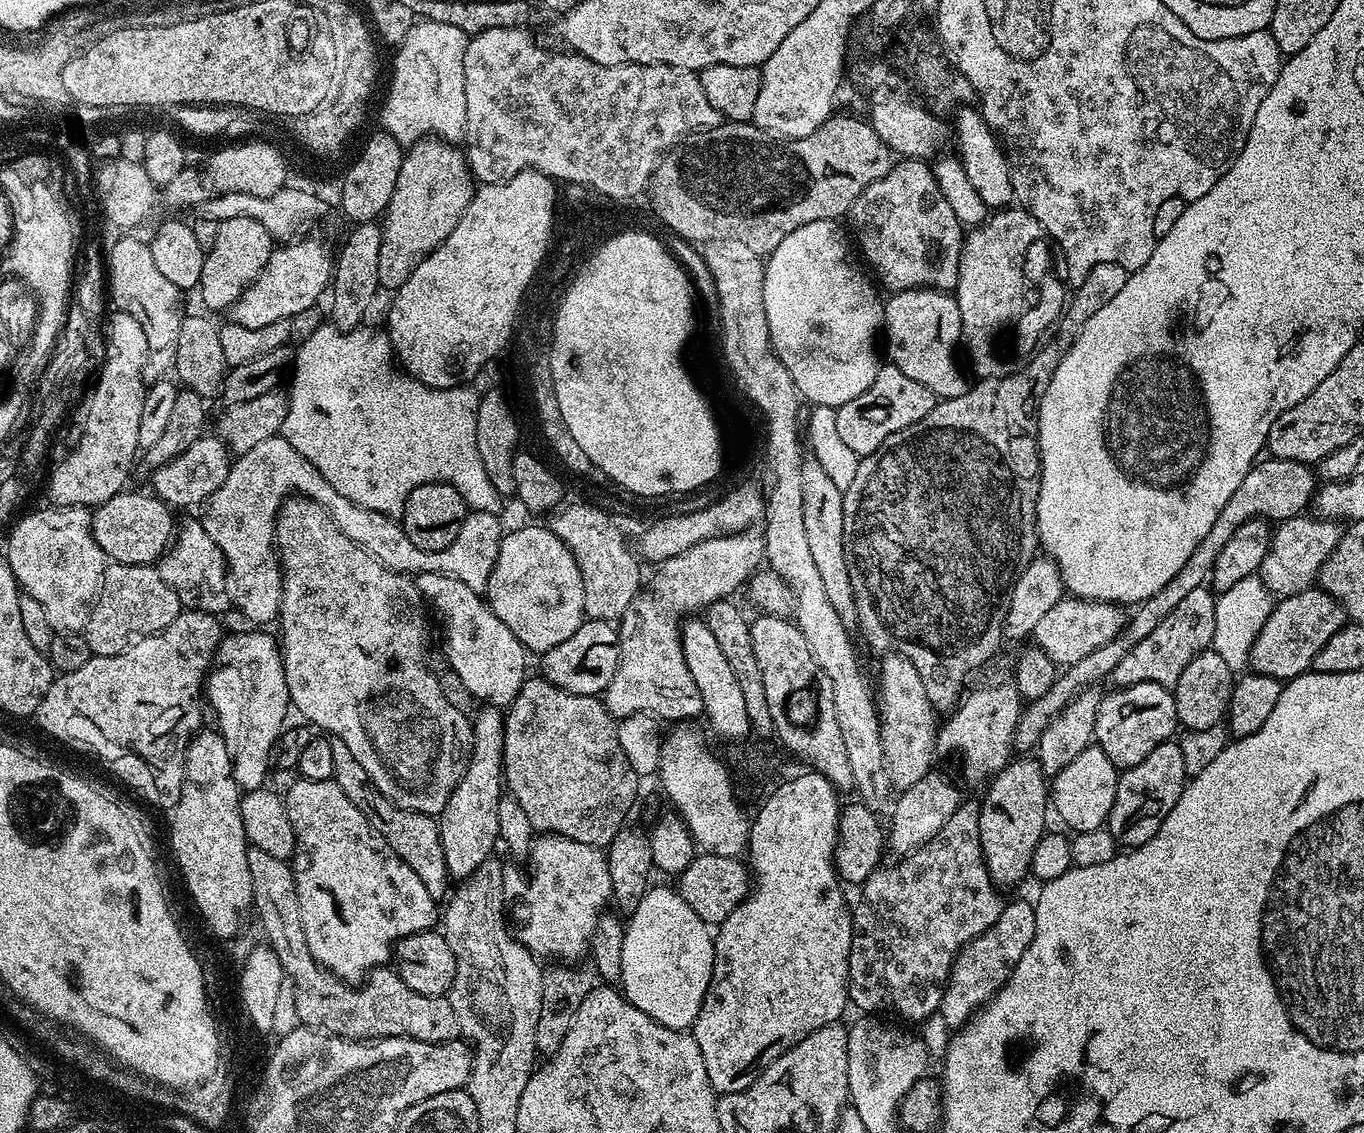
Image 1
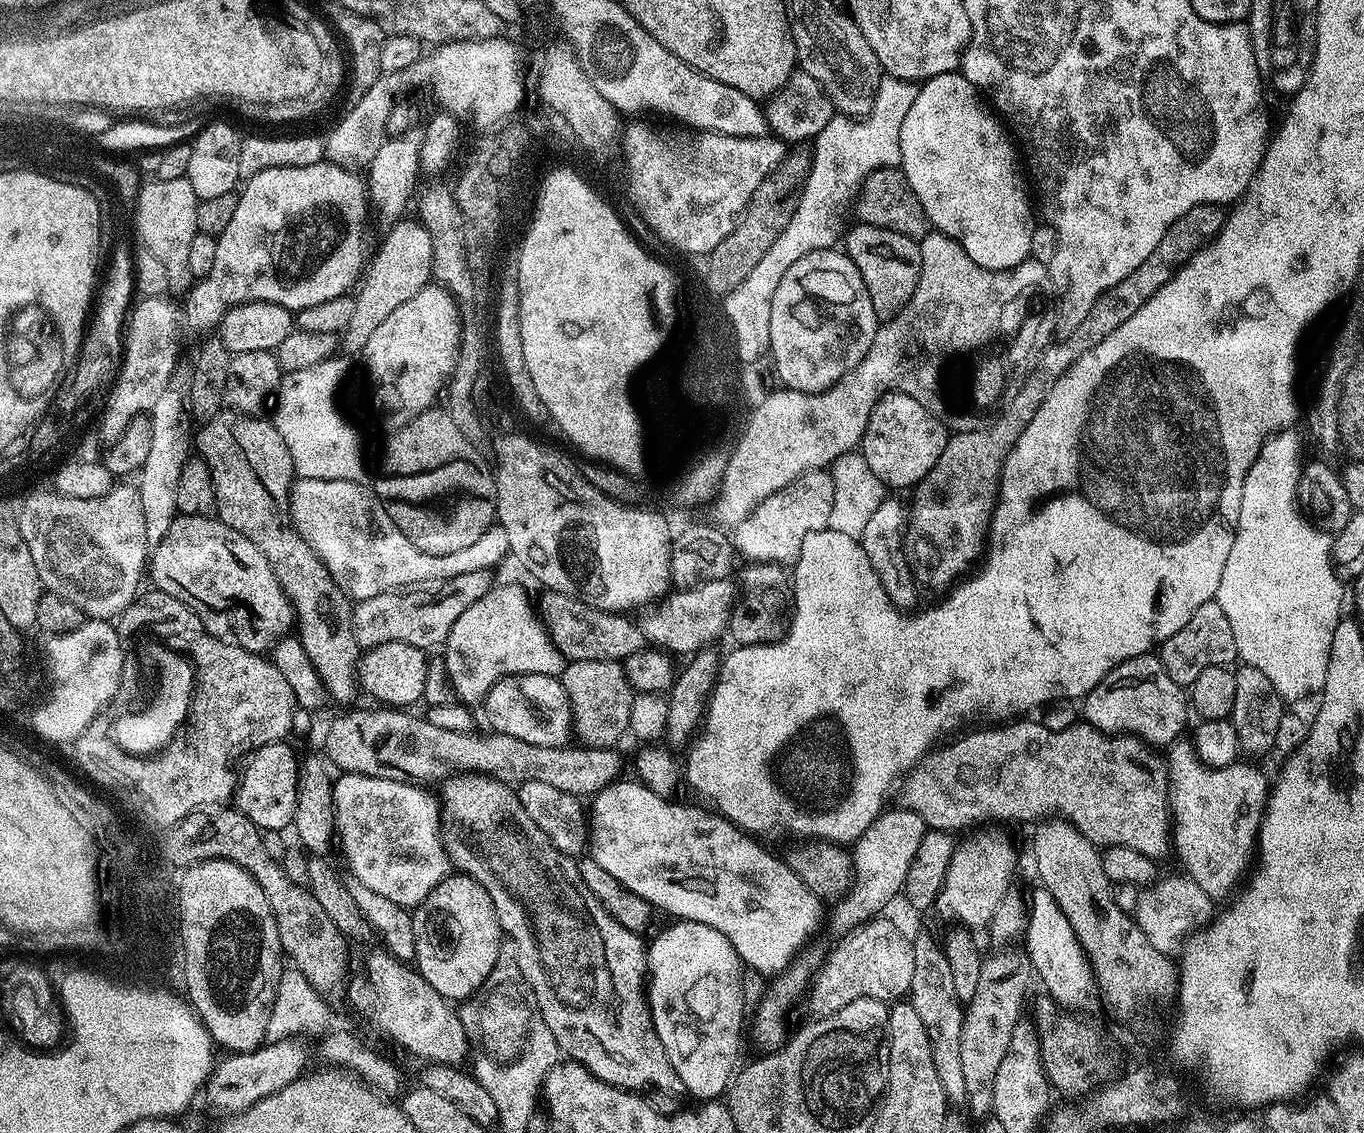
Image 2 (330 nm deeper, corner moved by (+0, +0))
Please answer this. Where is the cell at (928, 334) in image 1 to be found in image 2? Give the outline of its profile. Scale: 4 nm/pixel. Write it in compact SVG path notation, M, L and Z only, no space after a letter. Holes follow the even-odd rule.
M856 222L853 225L843 237L843 251L852 259L854 266L858 266L862 282L866 282L870 302L874 302L877 321L893 320L910 302L918 286L922 266L919 243L911 236L903 236L894 230L886 230L873 224Z

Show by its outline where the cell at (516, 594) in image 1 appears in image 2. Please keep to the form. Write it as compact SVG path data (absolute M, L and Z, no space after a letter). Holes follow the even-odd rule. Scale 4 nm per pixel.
M497 583L486 595L478 598L478 602L454 622L442 651L452 691L464 702L481 701L488 689L503 676L546 674L559 677L566 663L544 629L544 621L534 607L533 597L531 600L520 584Z

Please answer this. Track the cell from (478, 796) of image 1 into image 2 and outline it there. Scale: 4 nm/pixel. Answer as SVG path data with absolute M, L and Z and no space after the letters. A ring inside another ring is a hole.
M449 874L412 912L416 971L449 1002L462 1002L497 971L502 933L490 894L474 878Z

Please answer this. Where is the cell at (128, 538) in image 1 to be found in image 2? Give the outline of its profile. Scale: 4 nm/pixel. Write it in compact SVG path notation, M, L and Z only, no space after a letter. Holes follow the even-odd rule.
M180 514L166 534L150 552L150 580L166 594L174 594L178 602L186 602L200 620L203 631L219 640L236 644L247 652L267 653L277 640L293 627L294 617L286 594L270 570L270 562L238 530L226 526L219 518L199 514Z

